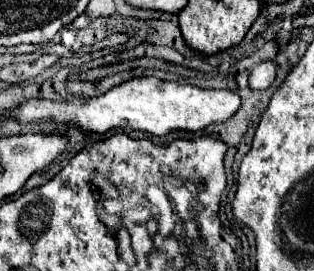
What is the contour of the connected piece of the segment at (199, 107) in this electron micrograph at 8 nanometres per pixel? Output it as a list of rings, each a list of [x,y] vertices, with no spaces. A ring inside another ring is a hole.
[[[132,78],[120,86],[110,88],[96,98],[78,98],[72,102],[40,102],[32,100],[18,108],[18,122],[34,122],[36,118],[56,120],[58,130],[68,130],[72,124],[86,132],[108,132],[112,128],[144,130],[152,136],[166,136],[172,130],[198,132],[214,122],[226,122],[240,108],[240,96],[230,90],[204,90],[190,84],[166,82],[158,78]]]

